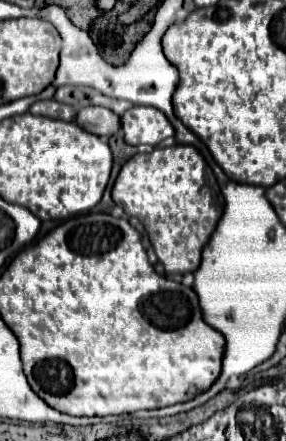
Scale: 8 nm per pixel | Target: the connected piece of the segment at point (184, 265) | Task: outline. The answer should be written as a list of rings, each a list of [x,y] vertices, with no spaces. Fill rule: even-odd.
[[[177,144],[171,148],[155,148],[147,154],[135,154],[129,158],[113,186],[113,202],[127,210],[129,216],[135,216],[143,222],[145,230],[149,232],[151,244],[155,248],[155,254],[159,262],[165,266],[167,274],[185,274],[185,272],[195,272],[201,264],[201,248],[207,244],[211,238],[219,218],[221,210],[213,198],[213,190],[207,182],[207,164],[201,152],[193,146]]]

